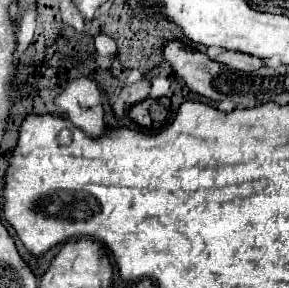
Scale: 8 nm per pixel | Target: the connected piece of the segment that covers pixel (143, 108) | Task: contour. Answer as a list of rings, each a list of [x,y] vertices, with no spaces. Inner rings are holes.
[[[158,98],[158,100],[144,100],[136,106],[132,106],[132,110],[128,110],[128,116],[132,122],[144,126],[144,128],[150,128],[152,126],[152,120],[150,120],[150,114],[148,114],[148,108],[152,104],[164,104],[164,102],[170,102],[168,98]]]

